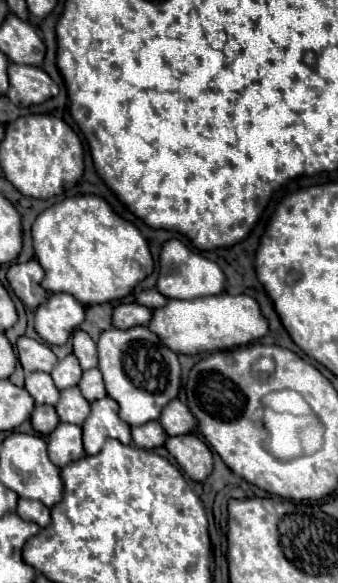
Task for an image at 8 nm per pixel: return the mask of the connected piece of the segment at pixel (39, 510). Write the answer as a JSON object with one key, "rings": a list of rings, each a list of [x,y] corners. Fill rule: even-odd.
{"rings":[[[20,498],[16,514],[20,514],[20,518],[28,518],[28,522],[36,522],[42,528],[48,526],[48,522],[50,522],[50,508],[44,506],[40,500]]]}

